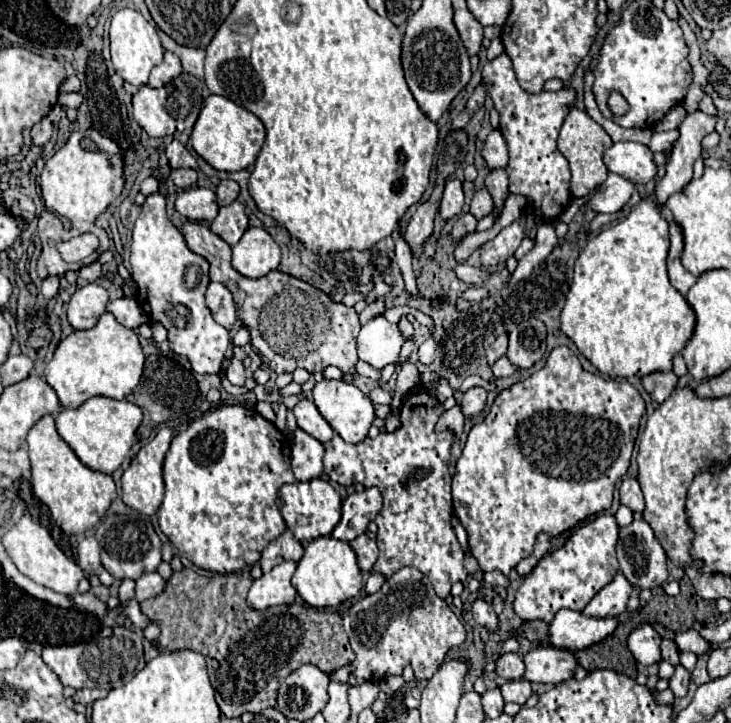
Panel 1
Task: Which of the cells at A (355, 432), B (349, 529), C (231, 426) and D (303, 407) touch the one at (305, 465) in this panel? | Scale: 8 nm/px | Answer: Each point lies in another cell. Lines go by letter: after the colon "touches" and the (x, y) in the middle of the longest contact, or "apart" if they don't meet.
A: apart
B: apart
C: touches (290, 462)
D: touches (309, 434)

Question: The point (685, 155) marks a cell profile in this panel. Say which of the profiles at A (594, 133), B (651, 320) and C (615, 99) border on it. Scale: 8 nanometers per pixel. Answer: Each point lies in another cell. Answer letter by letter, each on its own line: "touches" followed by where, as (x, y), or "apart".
A: apart
B: touches (657, 203)
C: apart

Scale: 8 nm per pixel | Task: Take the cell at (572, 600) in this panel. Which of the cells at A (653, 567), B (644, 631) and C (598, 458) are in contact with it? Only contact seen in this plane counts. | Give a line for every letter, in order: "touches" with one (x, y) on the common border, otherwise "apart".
A: touches (616, 549)
B: apart
C: touches (585, 522)

